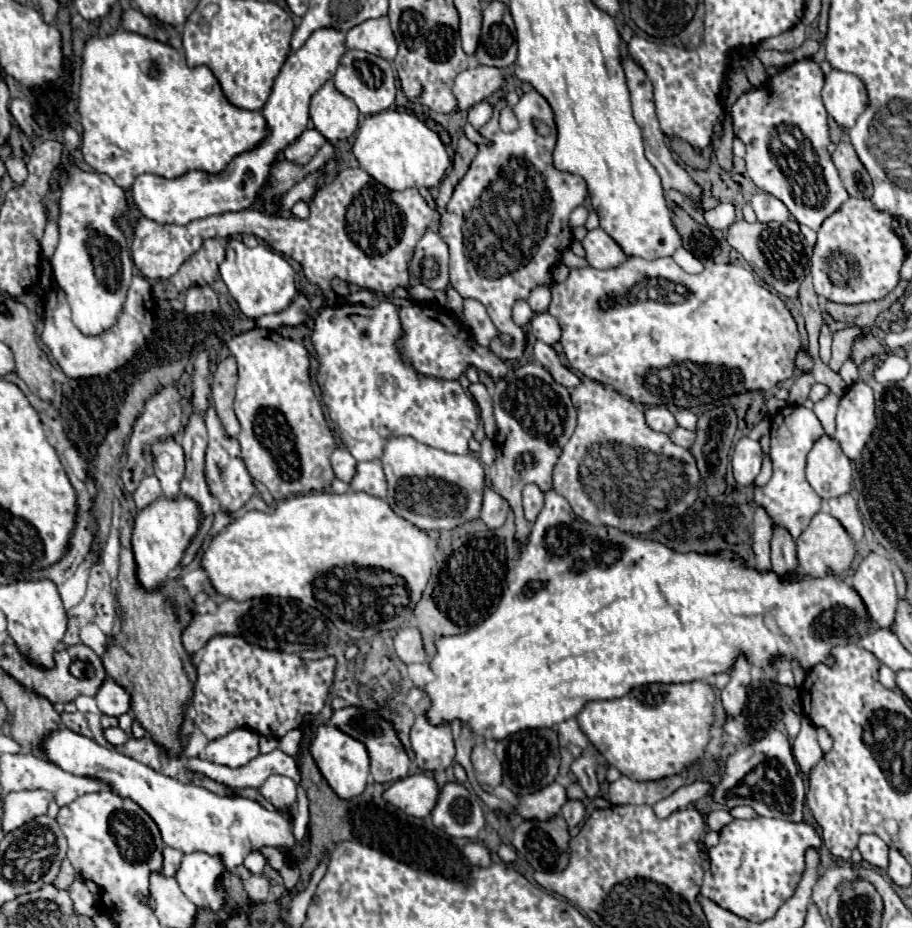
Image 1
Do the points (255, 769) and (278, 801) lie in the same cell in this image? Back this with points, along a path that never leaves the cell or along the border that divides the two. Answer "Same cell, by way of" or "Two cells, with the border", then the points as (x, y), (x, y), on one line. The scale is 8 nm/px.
Two cells, with the border (260, 789), (260, 786), (270, 776), (288, 776), (297, 784), (298, 797), (296, 804)

